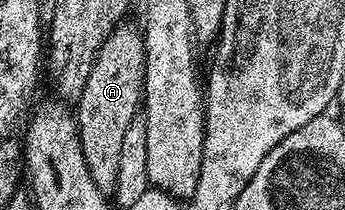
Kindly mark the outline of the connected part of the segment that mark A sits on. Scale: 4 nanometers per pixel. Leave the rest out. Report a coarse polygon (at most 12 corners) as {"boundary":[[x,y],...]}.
{"boundary":[[117,24],[74,104],[90,178],[116,191],[144,99],[144,38]]}

